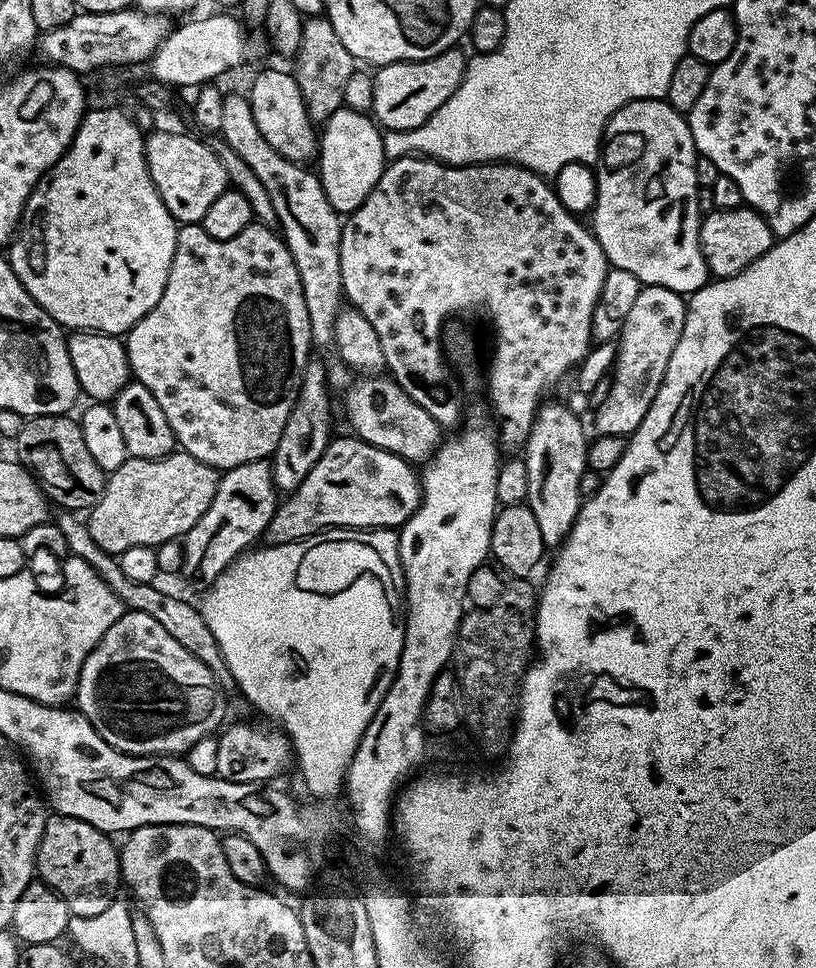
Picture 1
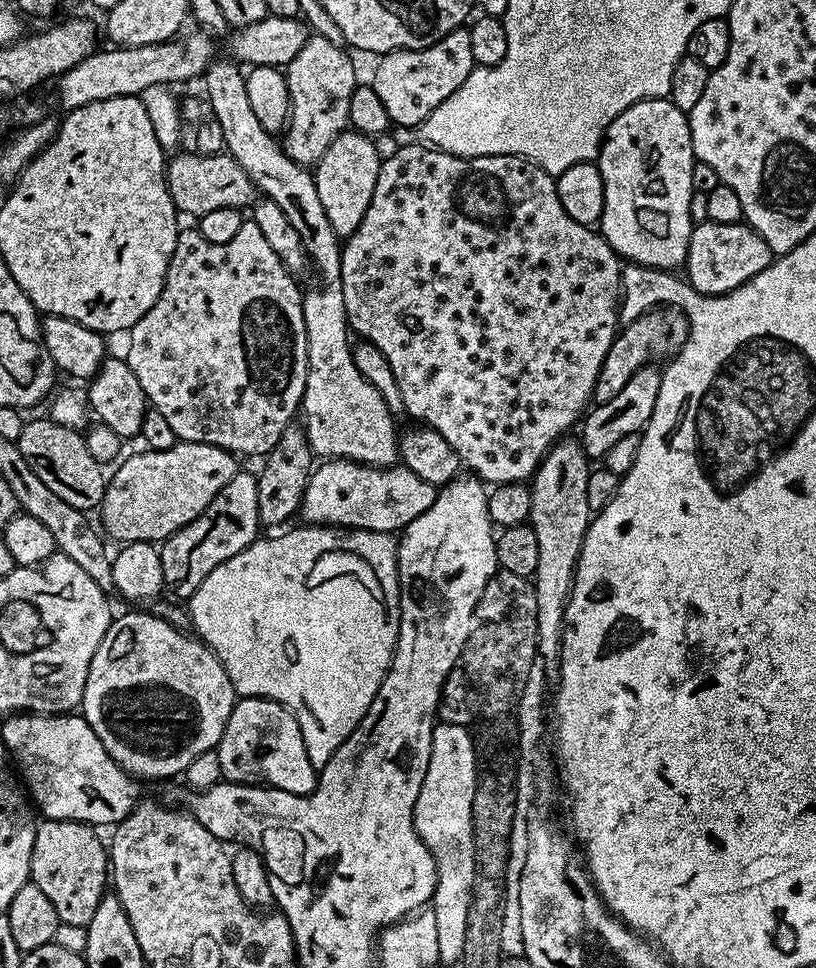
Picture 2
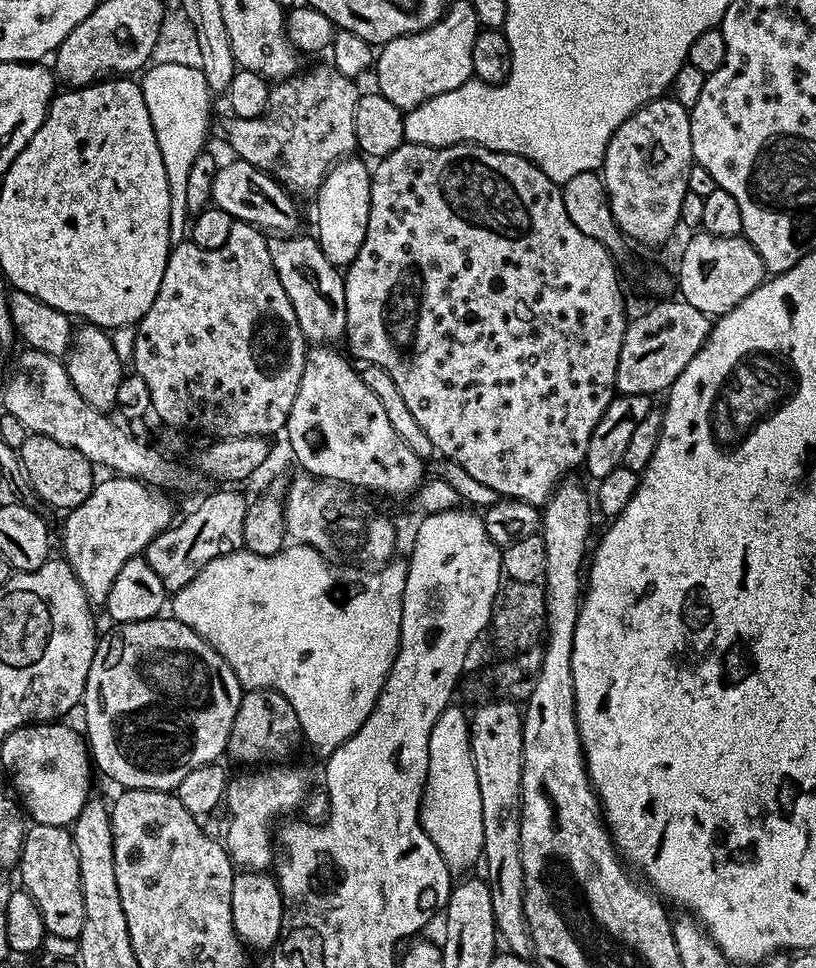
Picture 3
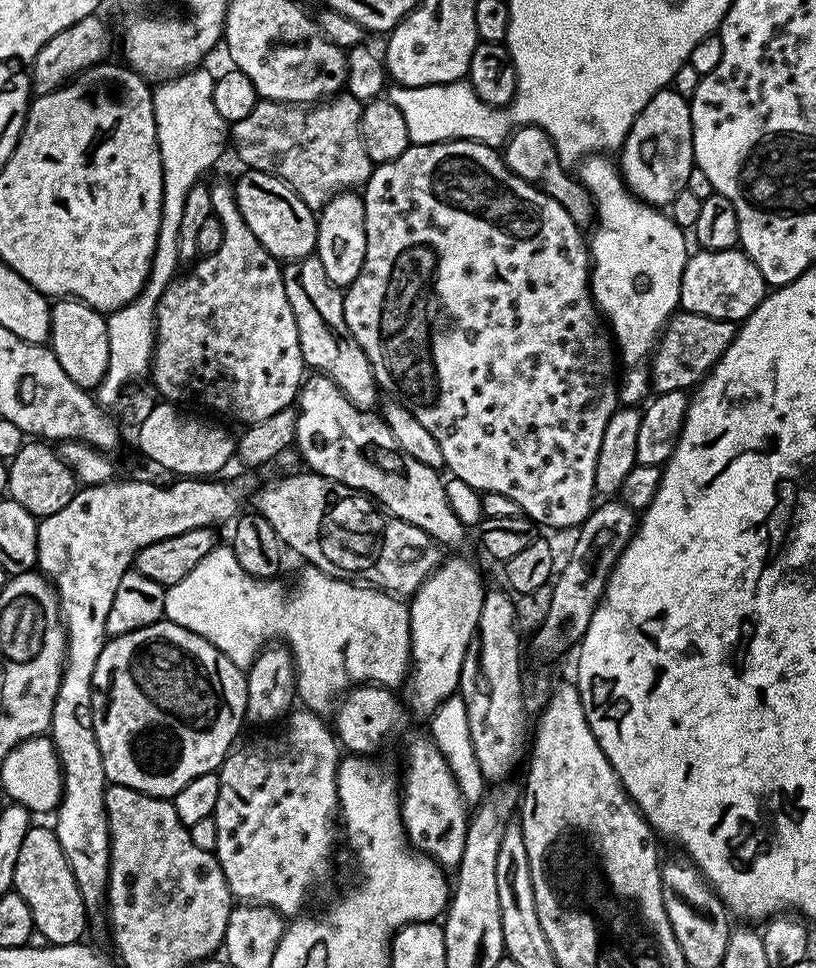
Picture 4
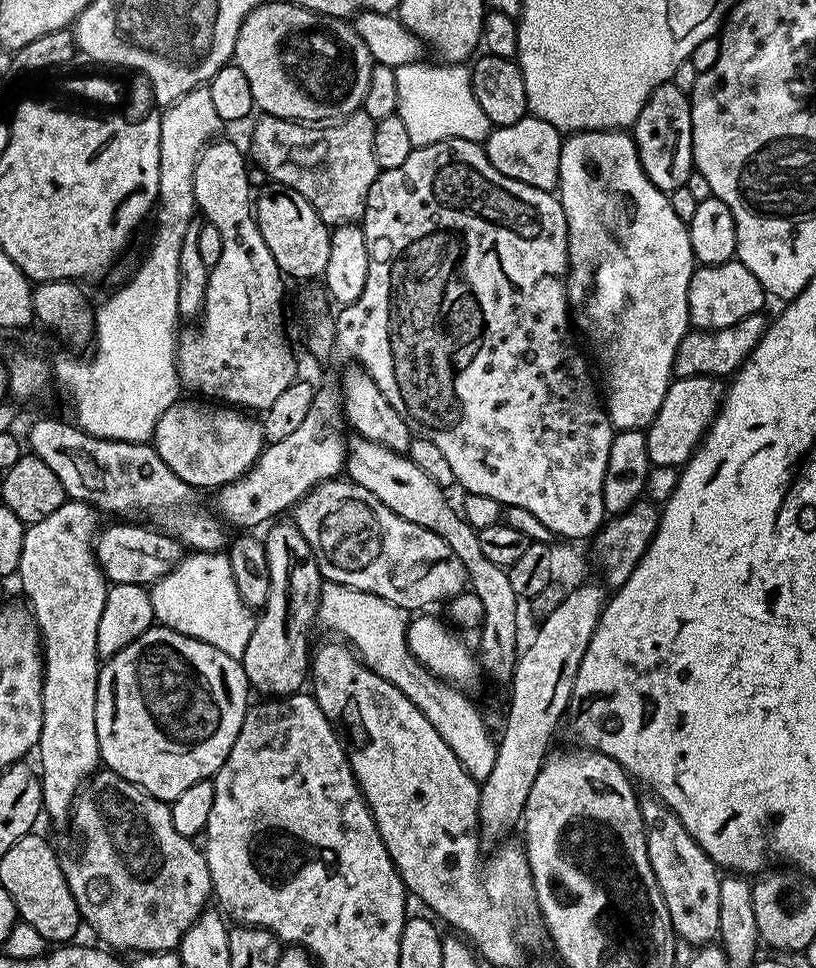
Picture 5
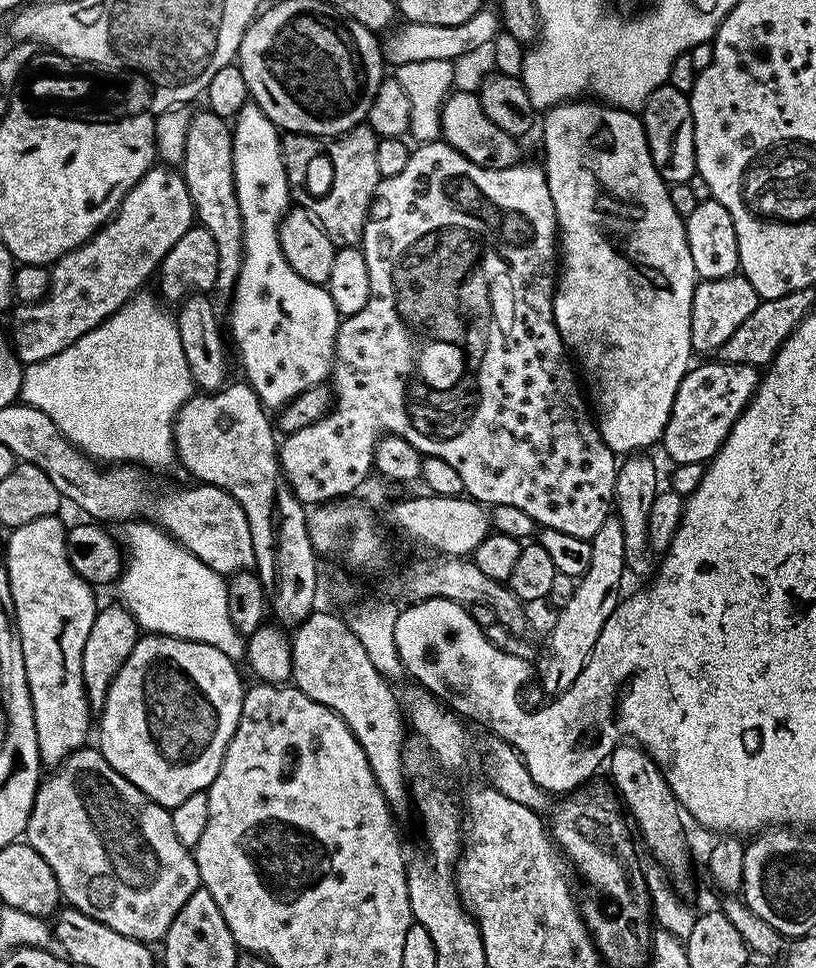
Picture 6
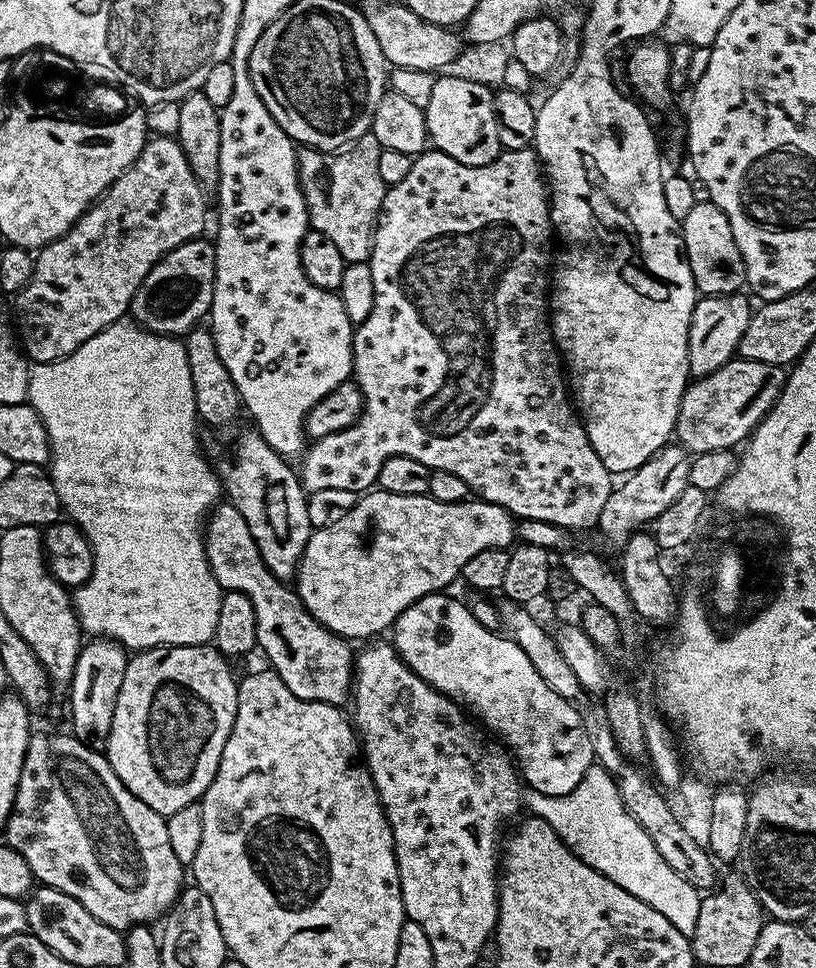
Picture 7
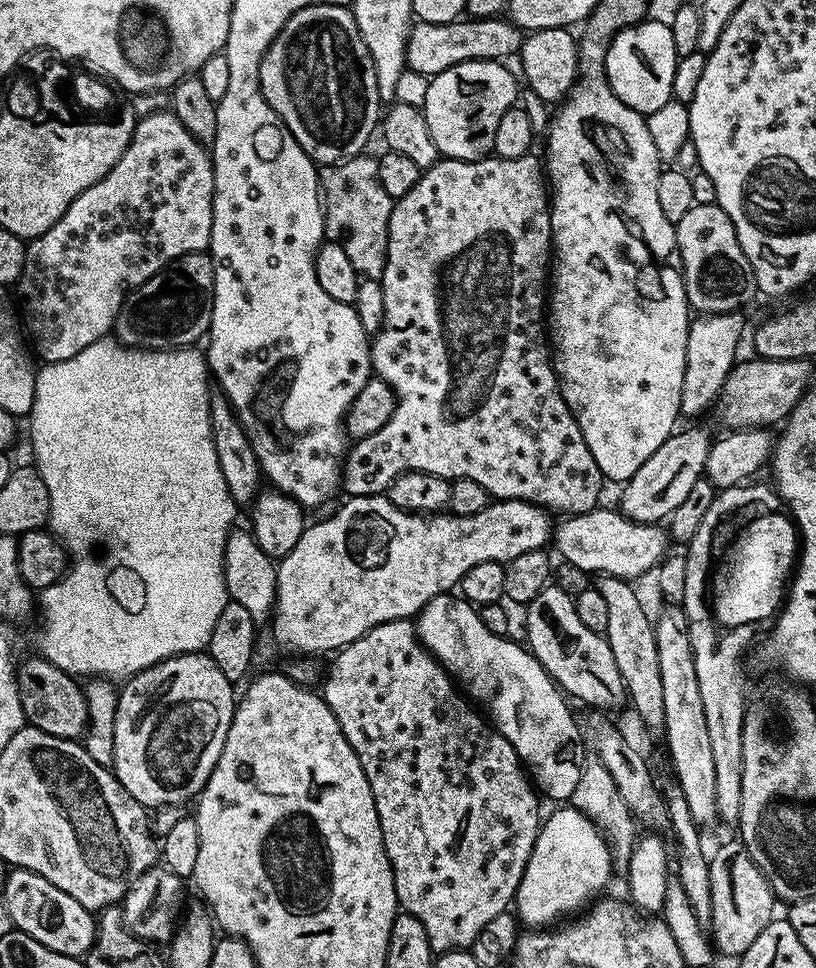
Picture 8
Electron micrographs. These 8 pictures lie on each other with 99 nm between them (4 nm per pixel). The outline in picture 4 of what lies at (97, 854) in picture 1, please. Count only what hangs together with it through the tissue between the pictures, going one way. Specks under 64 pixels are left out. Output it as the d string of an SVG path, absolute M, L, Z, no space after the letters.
M29 827L26 838L22 838L22 851L18 854L18 863L14 866L12 887L26 902L26 906L30 906L33 929L41 931L49 944L78 944L85 939L84 927L89 927L90 917L84 908L78 882L74 882L70 862L66 862L66 854L62 854L62 846L51 827Z

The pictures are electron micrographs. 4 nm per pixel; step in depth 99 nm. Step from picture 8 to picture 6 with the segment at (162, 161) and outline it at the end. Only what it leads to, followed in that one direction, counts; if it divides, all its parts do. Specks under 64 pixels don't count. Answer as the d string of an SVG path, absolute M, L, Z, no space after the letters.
M153 166L126 194L120 208L104 227L98 229L82 246L70 250L51 265L48 274L48 292L43 300L20 302L11 309L12 328L10 343L21 365L37 364L78 342L82 334L97 328L102 321L110 318L120 307L141 291L148 279L153 279L166 254L194 226L196 208L192 205L190 190L186 190L183 175L172 166Z

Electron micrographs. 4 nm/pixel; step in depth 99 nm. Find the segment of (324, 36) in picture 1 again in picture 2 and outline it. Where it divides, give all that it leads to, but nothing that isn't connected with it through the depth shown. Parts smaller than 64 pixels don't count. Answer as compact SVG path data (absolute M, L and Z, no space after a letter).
M312 34L309 35L306 46L302 46L302 50L298 50L298 54L294 54L294 58L286 65L292 107L288 109L288 123L282 136L282 147L294 162L305 166L319 164L322 154L330 150L330 142L334 142L334 138L338 138L338 134L342 134L349 127L350 98L358 87L358 79L356 80L356 68L346 53L344 48L334 46L334 42Z

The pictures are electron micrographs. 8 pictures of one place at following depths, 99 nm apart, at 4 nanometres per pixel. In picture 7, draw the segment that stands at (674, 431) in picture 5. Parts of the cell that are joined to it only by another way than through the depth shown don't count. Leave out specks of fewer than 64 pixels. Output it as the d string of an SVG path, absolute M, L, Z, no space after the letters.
M733 358L718 370L693 379L682 394L674 440L689 454L726 451L743 445L778 402L786 372L781 365Z

